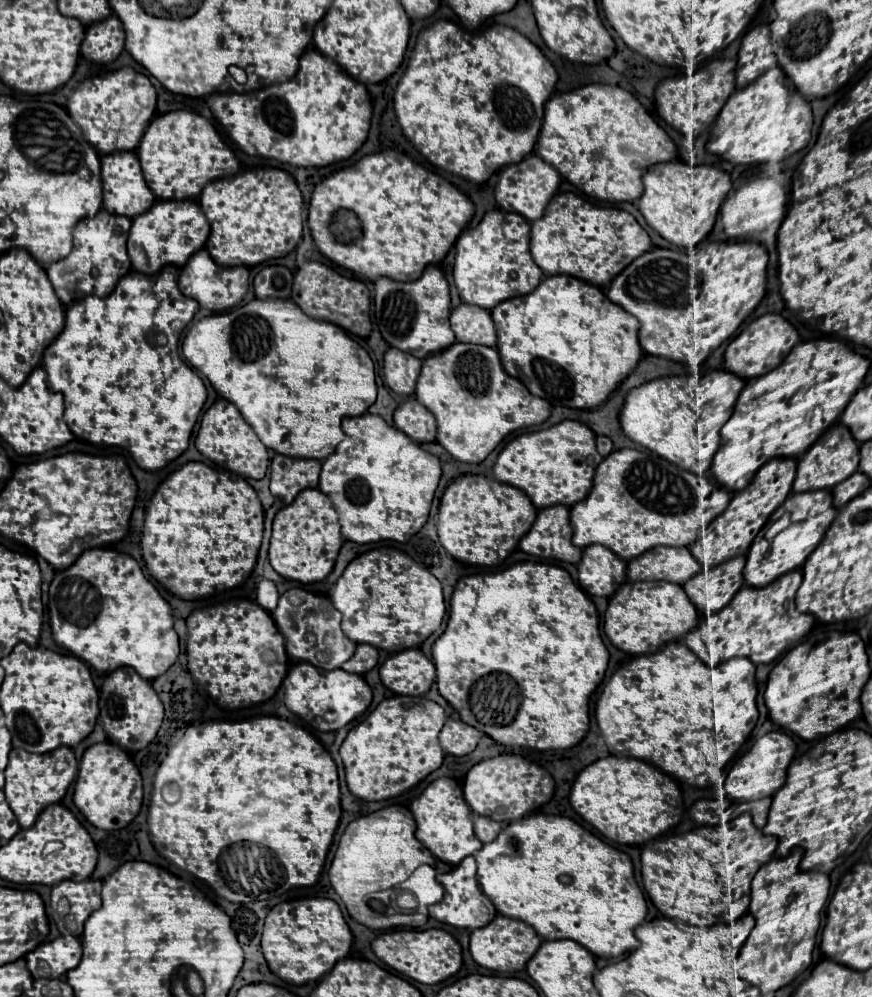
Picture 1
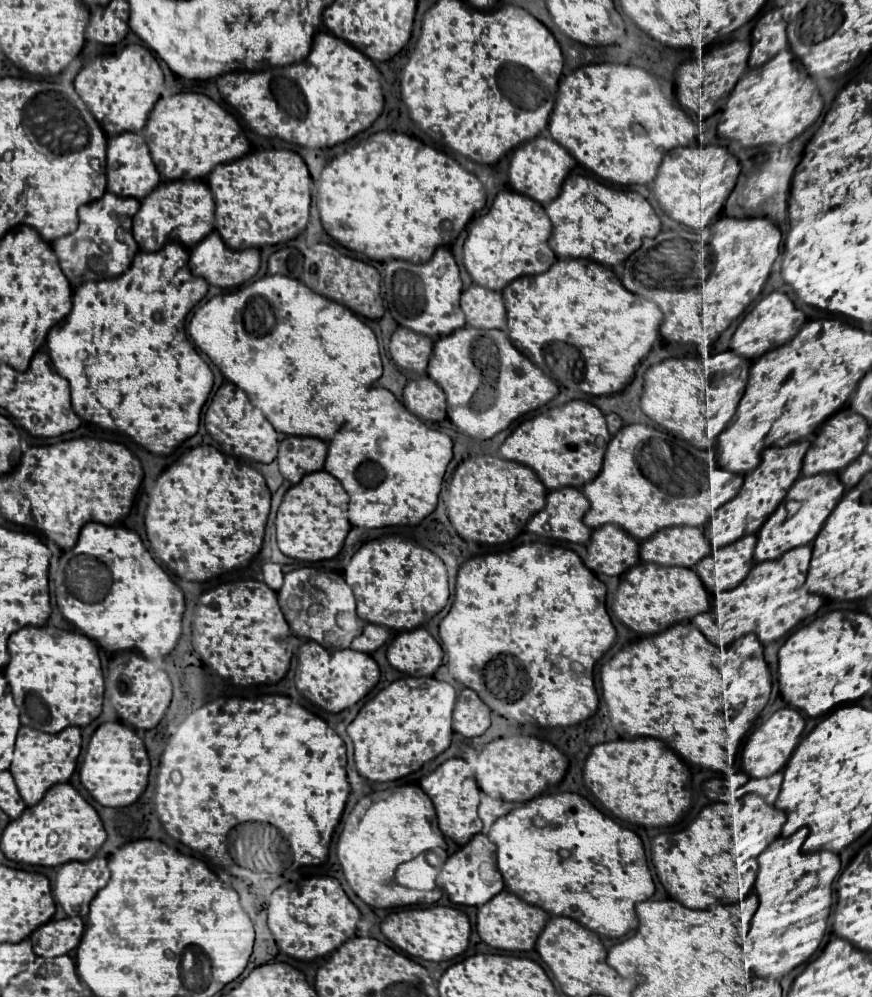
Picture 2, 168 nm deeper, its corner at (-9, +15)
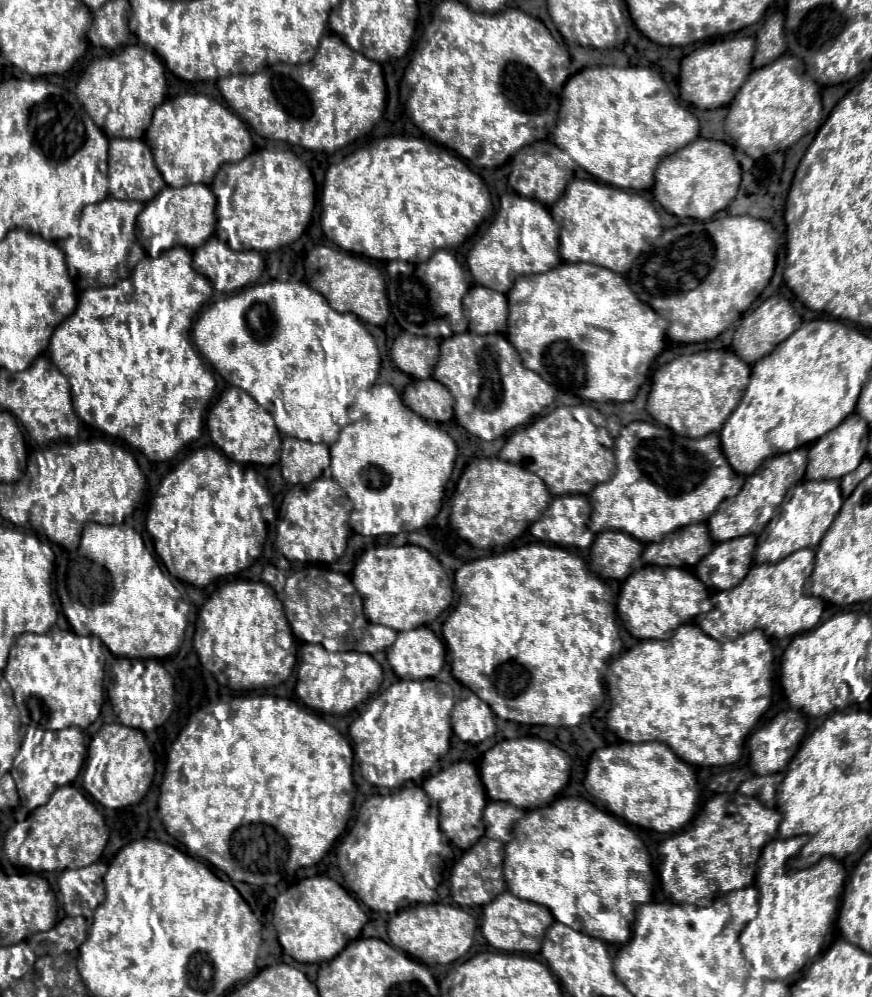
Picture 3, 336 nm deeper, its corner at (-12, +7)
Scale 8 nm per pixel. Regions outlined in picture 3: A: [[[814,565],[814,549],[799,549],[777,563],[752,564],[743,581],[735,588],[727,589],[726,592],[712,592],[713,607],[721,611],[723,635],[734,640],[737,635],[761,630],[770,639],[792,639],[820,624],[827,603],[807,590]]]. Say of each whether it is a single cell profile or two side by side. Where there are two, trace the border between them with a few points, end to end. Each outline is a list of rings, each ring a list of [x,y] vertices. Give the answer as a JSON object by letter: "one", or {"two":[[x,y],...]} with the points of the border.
{"A":"one"}

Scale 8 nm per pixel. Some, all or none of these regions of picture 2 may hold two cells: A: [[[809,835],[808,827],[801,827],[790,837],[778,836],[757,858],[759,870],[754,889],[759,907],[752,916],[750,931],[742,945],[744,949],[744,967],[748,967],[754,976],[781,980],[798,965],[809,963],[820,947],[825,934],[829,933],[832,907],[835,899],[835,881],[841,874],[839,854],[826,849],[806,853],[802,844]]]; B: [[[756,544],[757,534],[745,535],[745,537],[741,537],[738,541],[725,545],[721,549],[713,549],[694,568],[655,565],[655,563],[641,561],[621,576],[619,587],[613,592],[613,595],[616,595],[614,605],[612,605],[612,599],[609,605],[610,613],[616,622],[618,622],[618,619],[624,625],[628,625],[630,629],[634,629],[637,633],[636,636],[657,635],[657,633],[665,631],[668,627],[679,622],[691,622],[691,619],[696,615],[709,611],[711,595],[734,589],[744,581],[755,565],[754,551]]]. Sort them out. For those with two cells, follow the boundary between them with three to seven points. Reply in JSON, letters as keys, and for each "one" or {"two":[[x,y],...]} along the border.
{"A":"one","B":{"two":[[694,568],[696,575],[710,596]]}}

